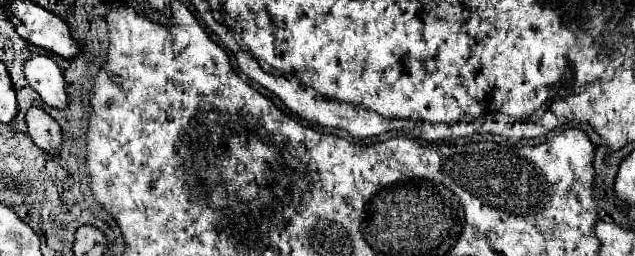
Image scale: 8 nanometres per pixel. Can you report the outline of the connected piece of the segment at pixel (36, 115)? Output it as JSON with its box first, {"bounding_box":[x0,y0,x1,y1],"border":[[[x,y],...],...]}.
{"bounding_box":[25,108,63,156],"border":[[[31,108],[27,112],[25,120],[27,120],[27,130],[29,130],[29,136],[33,138],[33,142],[43,152],[57,156],[61,152],[61,142],[63,142],[59,124],[41,108]]]}

